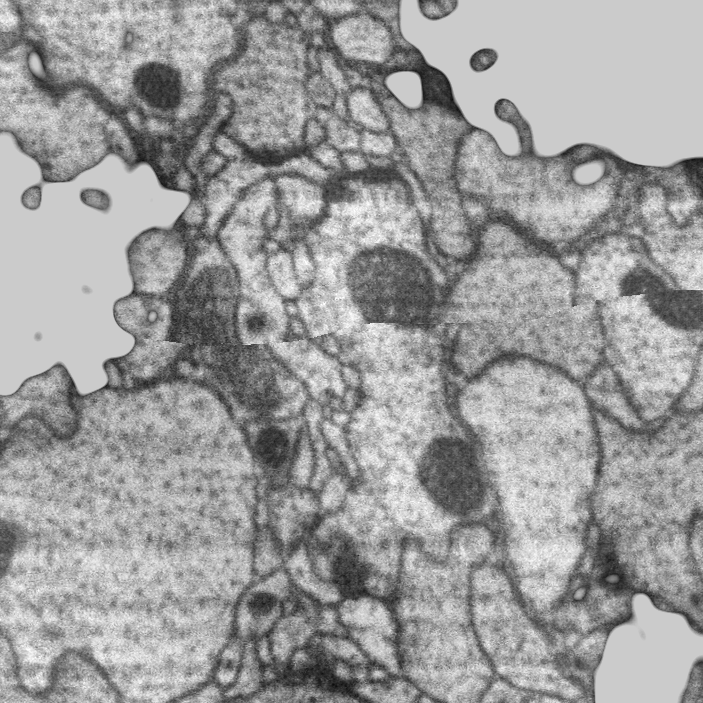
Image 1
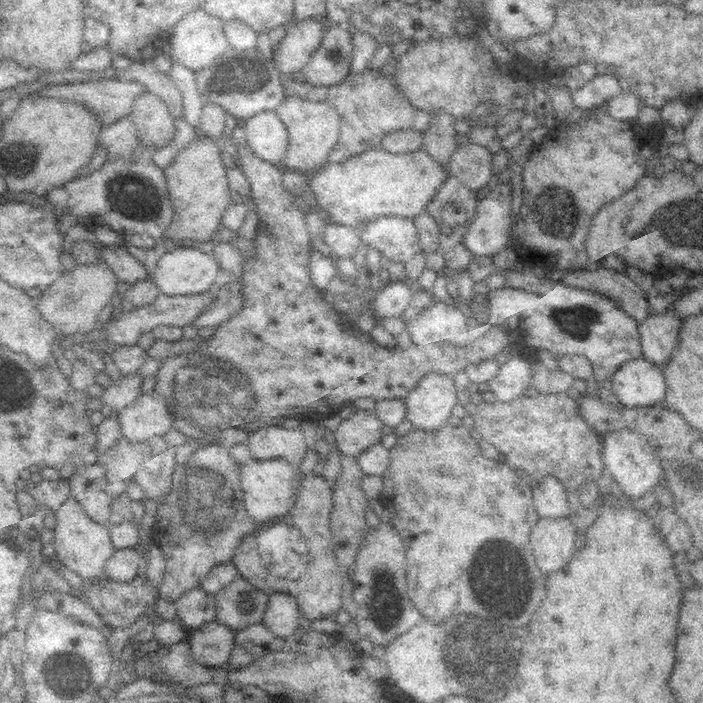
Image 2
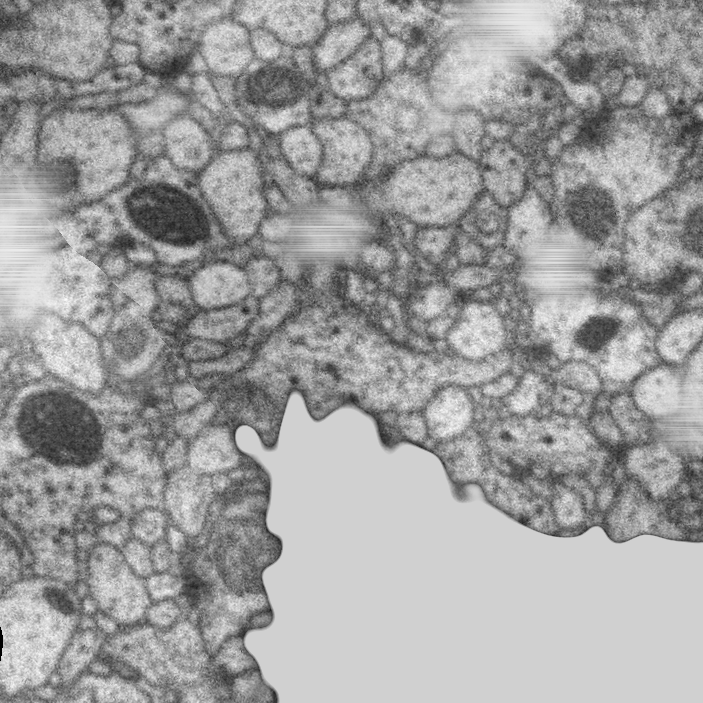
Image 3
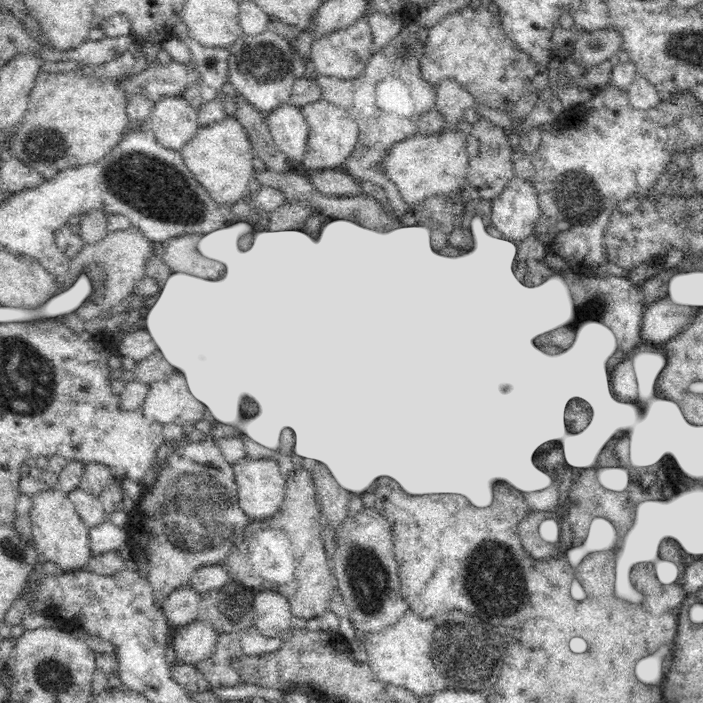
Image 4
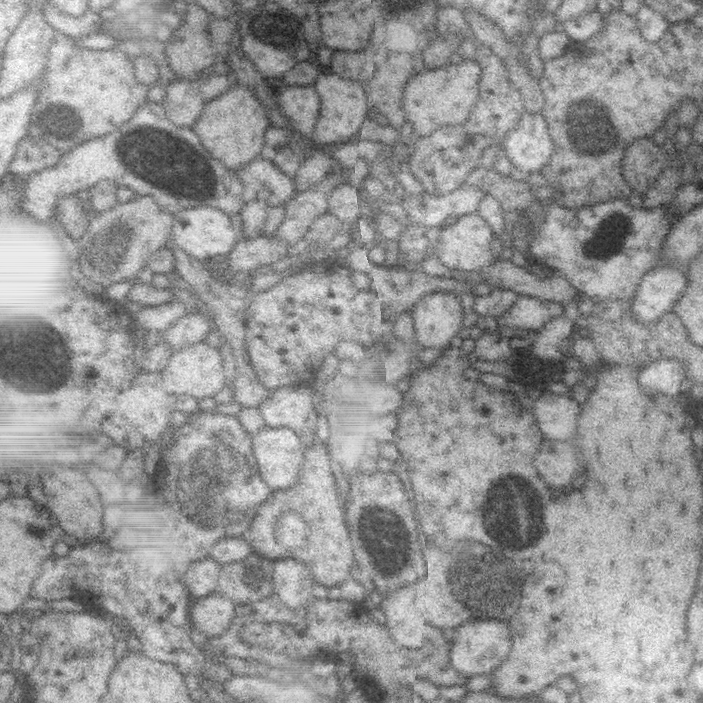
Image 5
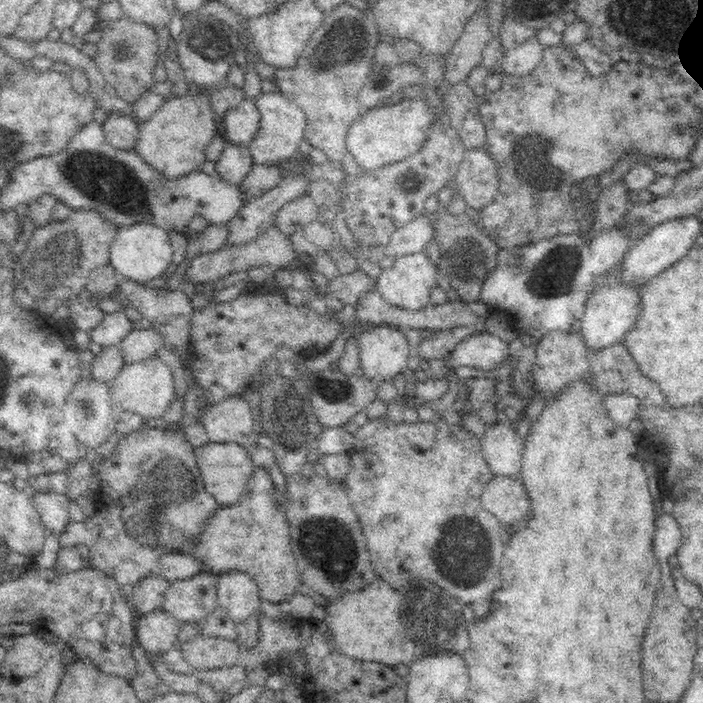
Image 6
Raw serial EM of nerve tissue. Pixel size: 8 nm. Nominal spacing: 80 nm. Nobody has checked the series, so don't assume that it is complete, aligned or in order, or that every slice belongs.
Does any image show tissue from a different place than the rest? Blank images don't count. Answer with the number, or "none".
1

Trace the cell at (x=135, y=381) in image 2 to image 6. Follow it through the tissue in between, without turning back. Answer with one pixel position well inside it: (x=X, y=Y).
(x=140, y=345)

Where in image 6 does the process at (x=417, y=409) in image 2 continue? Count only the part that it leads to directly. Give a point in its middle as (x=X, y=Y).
(x=383, y=352)

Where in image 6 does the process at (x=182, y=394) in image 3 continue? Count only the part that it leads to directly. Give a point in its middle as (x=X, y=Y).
(x=111, y=330)

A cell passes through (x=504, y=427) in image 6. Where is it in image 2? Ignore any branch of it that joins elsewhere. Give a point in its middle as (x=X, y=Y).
(x=551, y=501)

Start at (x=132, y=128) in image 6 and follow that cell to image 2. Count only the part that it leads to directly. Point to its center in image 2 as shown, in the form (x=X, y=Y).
(x=156, y=128)

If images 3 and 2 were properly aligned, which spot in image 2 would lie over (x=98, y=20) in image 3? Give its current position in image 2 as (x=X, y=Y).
(x=73, y=0)

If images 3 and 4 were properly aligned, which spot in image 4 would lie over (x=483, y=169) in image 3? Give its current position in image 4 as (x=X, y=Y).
(x=465, y=155)

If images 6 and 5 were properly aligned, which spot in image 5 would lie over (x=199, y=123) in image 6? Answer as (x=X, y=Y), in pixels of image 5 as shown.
(x=263, y=104)

